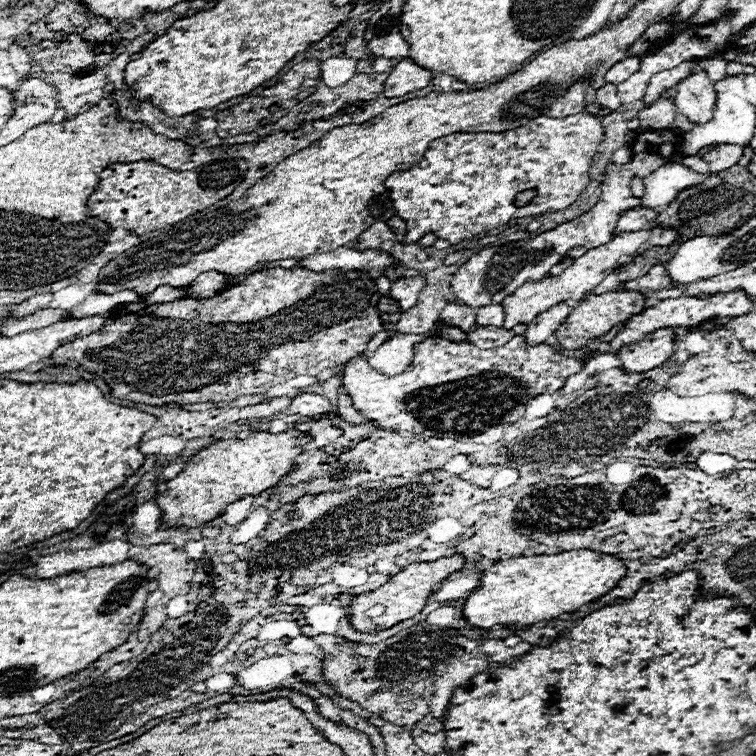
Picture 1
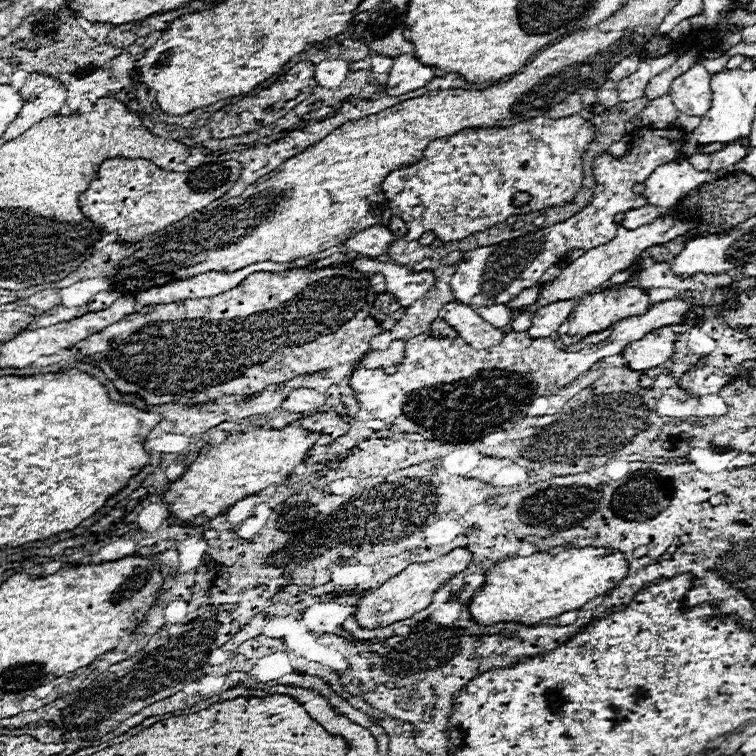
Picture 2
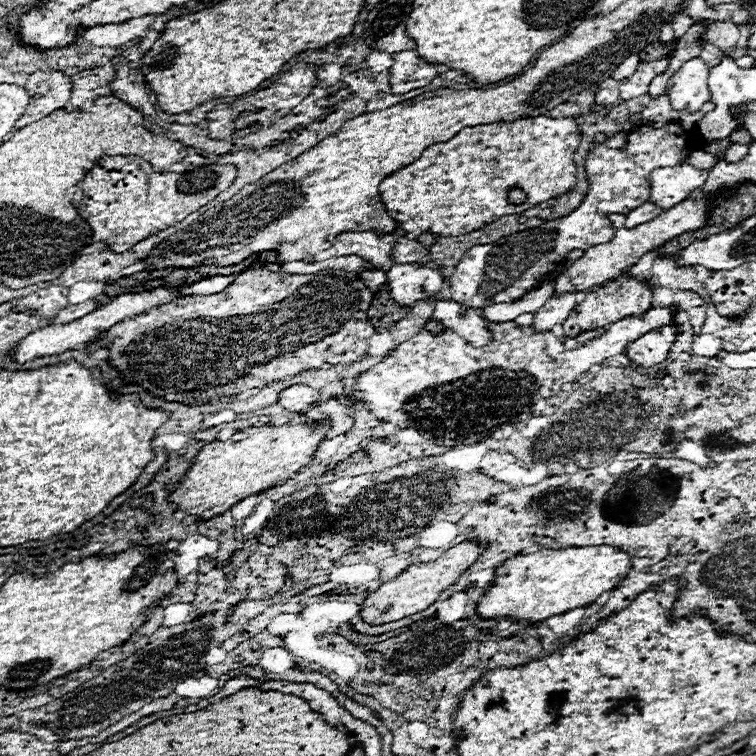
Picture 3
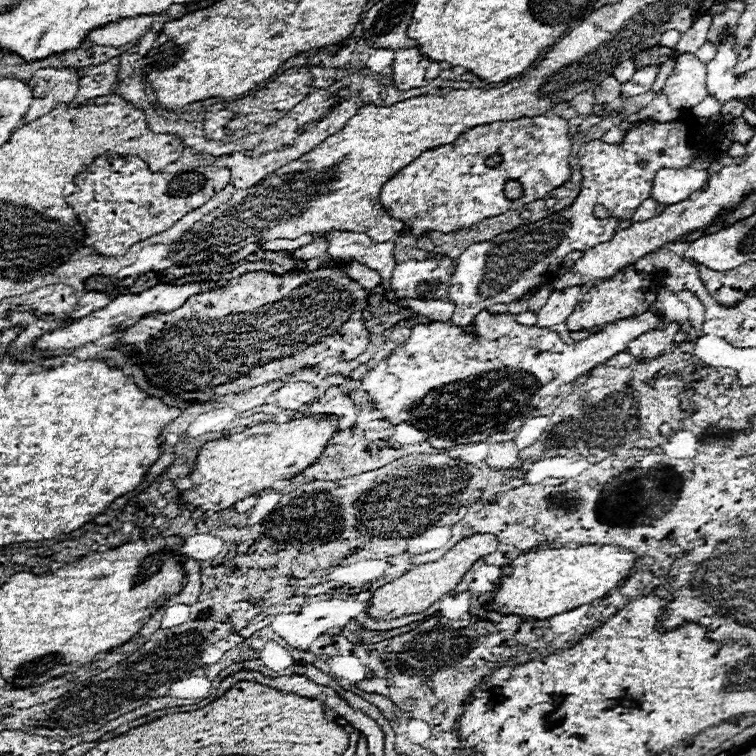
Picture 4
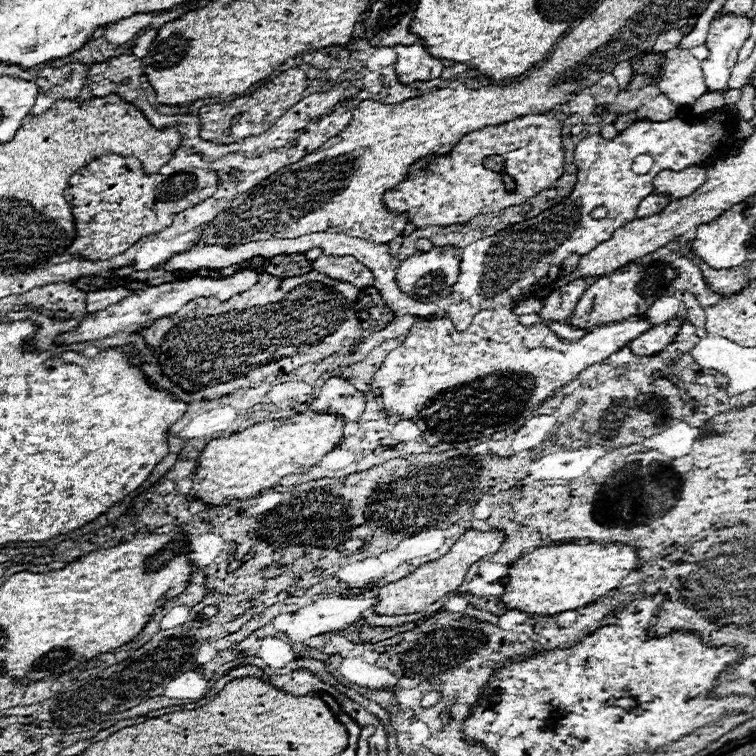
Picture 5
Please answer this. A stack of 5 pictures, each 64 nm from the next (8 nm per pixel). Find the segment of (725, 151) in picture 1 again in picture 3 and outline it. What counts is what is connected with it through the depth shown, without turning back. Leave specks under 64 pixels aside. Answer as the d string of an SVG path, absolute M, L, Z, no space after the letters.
M732 143L726 150L726 154L724 154L724 160L728 160L728 162L736 162L736 160L742 160L746 154L748 154L748 146Z

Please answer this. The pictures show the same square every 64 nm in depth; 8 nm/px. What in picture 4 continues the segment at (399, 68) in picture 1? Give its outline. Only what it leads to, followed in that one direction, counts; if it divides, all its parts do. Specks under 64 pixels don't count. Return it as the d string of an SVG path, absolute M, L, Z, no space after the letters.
M418 48L396 50L392 64L392 78L398 90L410 90L430 84L442 72L438 62L428 60Z

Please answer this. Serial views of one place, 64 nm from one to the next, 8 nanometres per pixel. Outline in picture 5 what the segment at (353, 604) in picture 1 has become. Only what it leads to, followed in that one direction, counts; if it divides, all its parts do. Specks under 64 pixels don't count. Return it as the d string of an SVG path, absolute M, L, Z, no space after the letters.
M468 530L464 536L458 538L458 542L450 548L450 552L444 554L442 558L438 558L434 562L426 562L426 564L418 566L414 572L410 572L408 576L404 576L402 580L396 580L392 584L386 584L386 586L378 588L378 596L376 596L378 602L374 606L374 612L382 614L382 616L422 612L424 608L428 608L430 604L434 604L436 600L440 600L448 592L456 592L456 588L462 584L468 568L474 562L478 562L480 558L498 552L498 548L502 546L502 540L504 540L504 532Z

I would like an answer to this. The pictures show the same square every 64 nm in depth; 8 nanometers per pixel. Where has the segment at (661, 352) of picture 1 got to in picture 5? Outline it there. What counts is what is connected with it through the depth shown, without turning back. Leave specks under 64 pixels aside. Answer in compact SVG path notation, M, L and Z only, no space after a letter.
M670 320L664 324L658 324L654 328L650 328L648 332L640 334L638 338L634 338L630 342L630 350L636 356L654 356L658 352L662 352L670 342L674 342L674 336L678 334L682 322L680 320Z

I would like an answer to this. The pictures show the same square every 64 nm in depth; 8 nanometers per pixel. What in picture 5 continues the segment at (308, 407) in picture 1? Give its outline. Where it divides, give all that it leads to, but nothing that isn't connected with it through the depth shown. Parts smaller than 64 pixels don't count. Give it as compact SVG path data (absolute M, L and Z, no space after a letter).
M304 382L276 384L268 392L268 400L280 410L288 410L288 408L296 408L300 404L306 404L312 396L314 396L314 388Z

